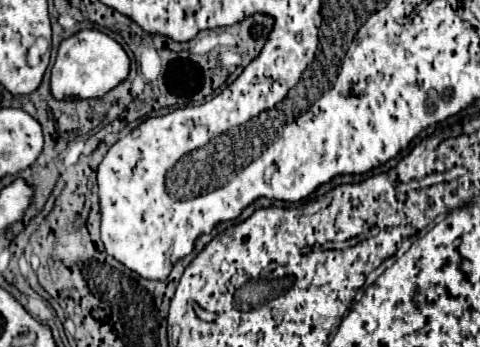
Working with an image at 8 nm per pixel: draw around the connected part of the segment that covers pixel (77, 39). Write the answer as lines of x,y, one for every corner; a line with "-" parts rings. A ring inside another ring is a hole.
80,30
78,34
66,38
58,48
58,56
50,76
52,96
58,100
100,98
112,88
116,88
120,82
124,82
128,70
130,70
130,58
114,38
98,30

